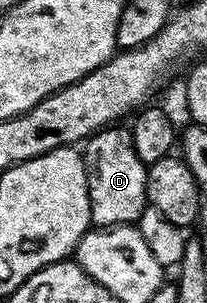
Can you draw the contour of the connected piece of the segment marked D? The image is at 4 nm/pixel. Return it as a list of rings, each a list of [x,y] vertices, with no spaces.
[[[110,125],[98,131],[83,147],[89,186],[89,222],[97,229],[136,224],[147,206],[145,201],[147,165],[135,153],[132,130],[128,126],[121,126],[125,125]]]

